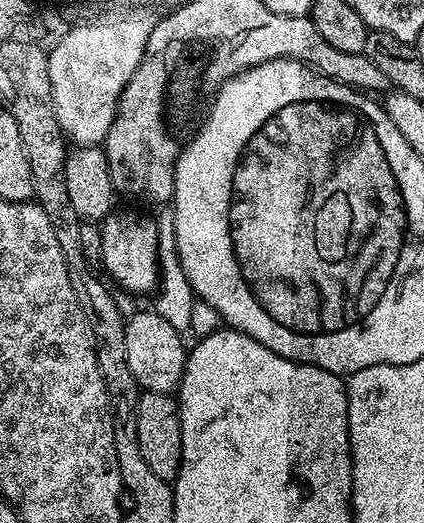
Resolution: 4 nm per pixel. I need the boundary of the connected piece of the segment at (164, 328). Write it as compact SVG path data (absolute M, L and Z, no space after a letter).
M154 309L135 310L126 320L124 350L128 353L128 369L142 391L169 395L177 392L186 368L187 344L182 344L183 332L174 328Z

